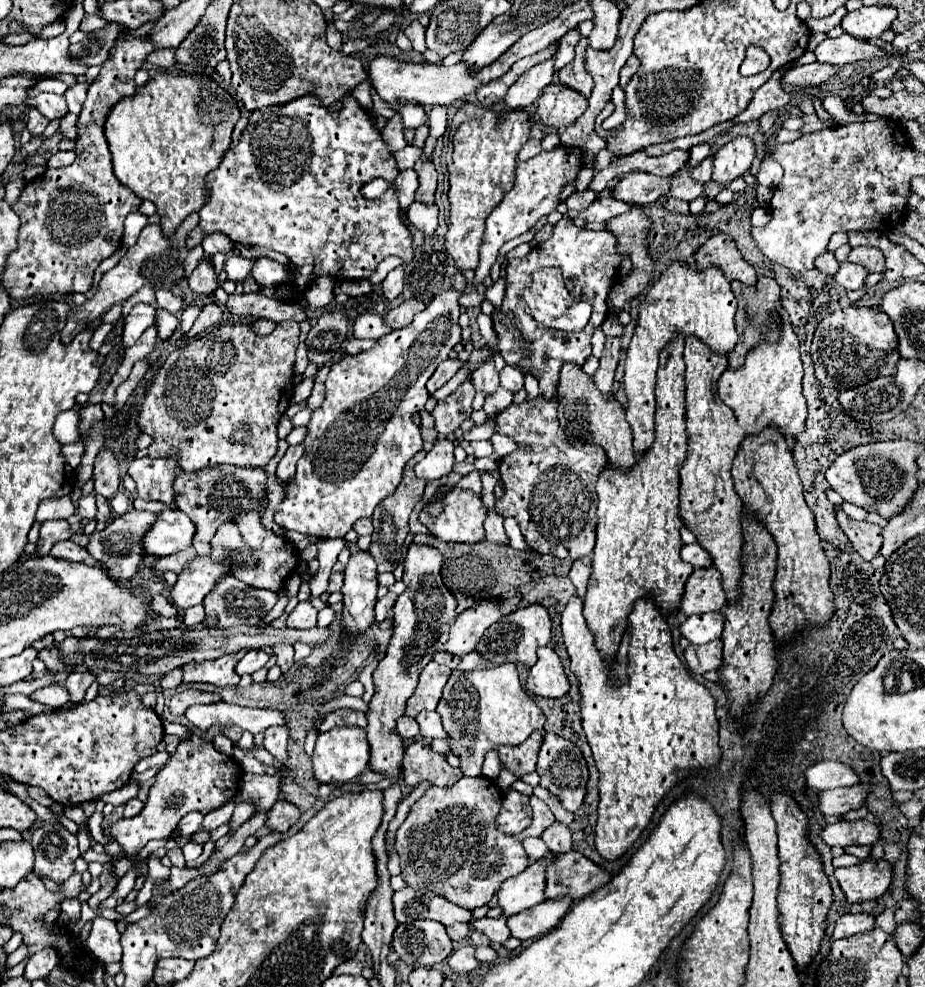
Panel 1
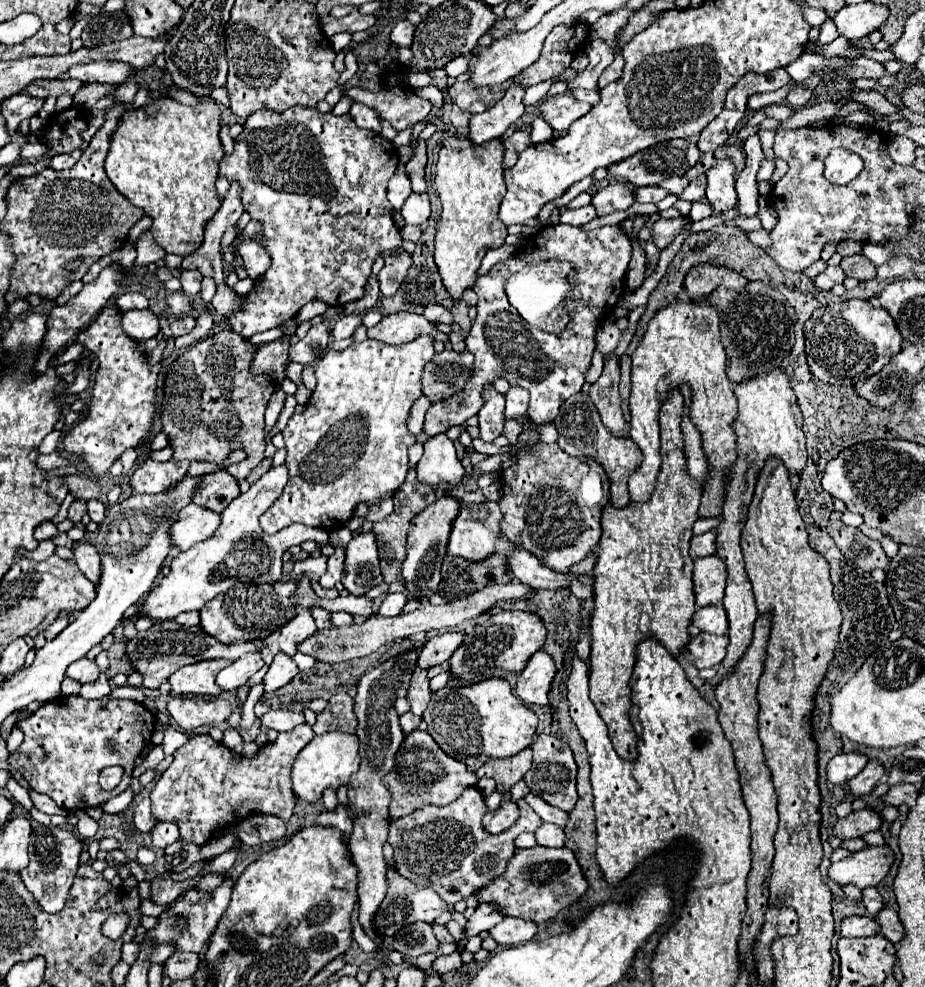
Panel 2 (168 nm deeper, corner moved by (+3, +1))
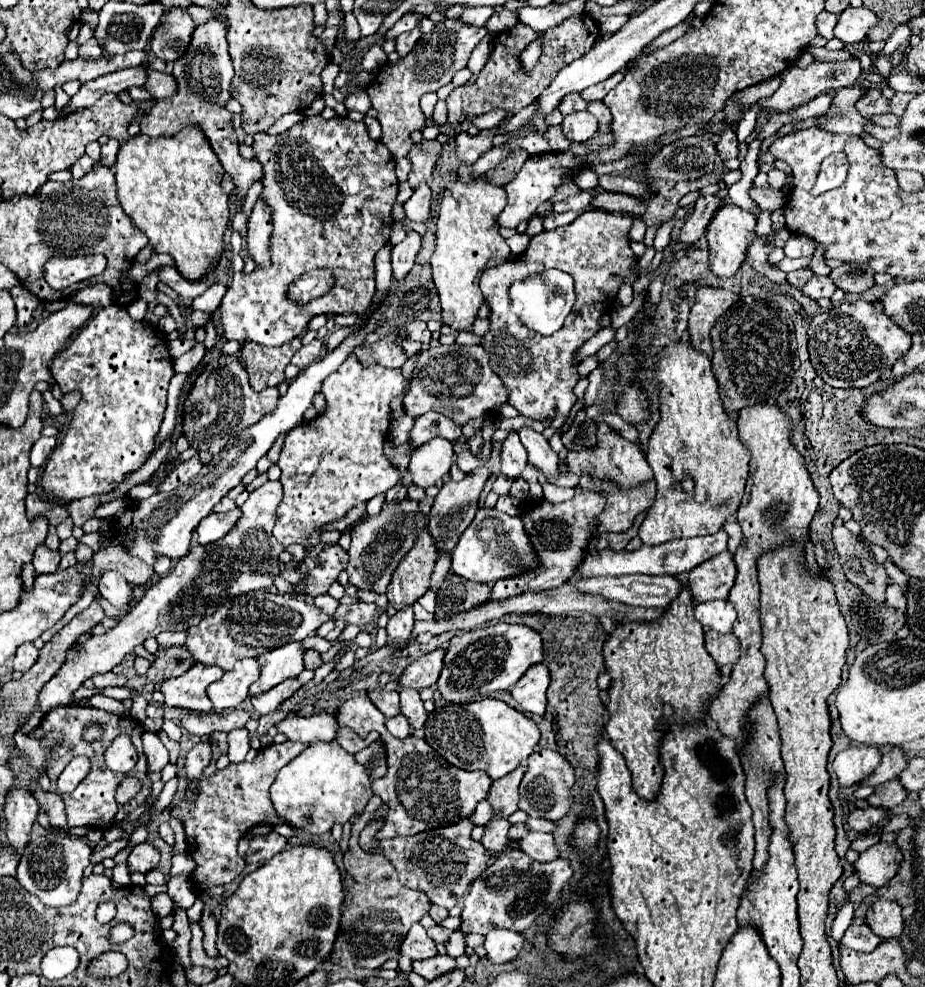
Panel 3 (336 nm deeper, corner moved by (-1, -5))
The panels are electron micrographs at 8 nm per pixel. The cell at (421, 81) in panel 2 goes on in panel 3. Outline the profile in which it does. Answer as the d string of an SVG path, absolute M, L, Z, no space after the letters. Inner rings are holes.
M430 92L430 94L424 94L424 96L422 96L422 100L420 100L420 106L422 106L422 112L426 114L426 118L428 118L428 120L432 118L432 110L434 110L434 104L436 104L436 100L438 100L436 92Z

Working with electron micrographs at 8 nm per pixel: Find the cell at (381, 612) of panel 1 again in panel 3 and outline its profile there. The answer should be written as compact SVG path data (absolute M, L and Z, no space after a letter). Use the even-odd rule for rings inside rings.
M406 606L404 610L398 610L394 616L390 616L386 632L388 632L388 644L394 646L408 646L410 644L410 632L414 624L414 610L412 606Z

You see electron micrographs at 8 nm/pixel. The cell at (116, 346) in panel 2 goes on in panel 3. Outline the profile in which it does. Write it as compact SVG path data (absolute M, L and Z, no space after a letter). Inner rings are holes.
M112 304L108 308L98 310L68 344L68 348L56 354L50 364L50 372L62 392L80 390L82 400L74 410L66 436L62 438L60 446L52 452L42 472L40 486L44 488L46 496L52 494L66 502L110 492L126 472L138 470L154 448L154 438L160 430L166 410L168 382L174 376L172 358L166 350L166 340L164 336L160 336L158 328L152 328L148 322L134 322L128 316L126 308Z

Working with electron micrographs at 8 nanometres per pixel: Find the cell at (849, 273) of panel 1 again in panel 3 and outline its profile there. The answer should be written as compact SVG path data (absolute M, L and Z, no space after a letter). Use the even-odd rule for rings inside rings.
M814 276L810 282L804 284L802 292L814 300L820 300L820 298L830 298L836 292L836 286L830 276Z

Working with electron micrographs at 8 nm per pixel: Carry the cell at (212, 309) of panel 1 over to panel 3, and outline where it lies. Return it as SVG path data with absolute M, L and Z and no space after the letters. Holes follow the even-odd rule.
M196 342L186 354L182 354L180 358L174 360L174 370L176 372L184 372L184 374L192 372L198 366L198 362L202 360L204 352L206 352L206 346L202 342Z

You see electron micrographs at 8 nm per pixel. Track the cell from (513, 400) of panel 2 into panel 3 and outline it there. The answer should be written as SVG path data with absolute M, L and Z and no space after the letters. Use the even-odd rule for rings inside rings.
M522 426L518 430L518 436L520 436L520 442L524 444L524 448L528 452L528 460L536 468L540 468L546 476L558 476L558 472L556 472L558 454L548 446L548 440L540 432L536 432L528 426Z

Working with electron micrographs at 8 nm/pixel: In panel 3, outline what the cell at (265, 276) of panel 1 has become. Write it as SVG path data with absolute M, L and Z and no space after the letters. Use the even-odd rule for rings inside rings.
M262 200L256 202L256 208L252 216L248 218L248 254L256 262L256 266L270 266L270 236L272 236L272 220L270 220L270 210Z

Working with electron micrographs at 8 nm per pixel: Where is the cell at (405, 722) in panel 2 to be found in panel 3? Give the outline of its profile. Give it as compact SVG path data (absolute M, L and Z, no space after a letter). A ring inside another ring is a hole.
M398 714L398 716L394 716L394 718L388 718L388 720L386 720L386 728L388 728L388 732L390 732L392 736L396 736L396 738L408 738L408 736L412 734L410 722L408 722L402 714Z

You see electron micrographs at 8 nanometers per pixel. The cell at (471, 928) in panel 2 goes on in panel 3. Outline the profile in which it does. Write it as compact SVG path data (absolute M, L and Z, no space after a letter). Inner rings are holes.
M456 930L452 932L450 940L446 942L446 952L452 956L452 958L458 958L464 954L464 948L466 948L466 934L462 930Z

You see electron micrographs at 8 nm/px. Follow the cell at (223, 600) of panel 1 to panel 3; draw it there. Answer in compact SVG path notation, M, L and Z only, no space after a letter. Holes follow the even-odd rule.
M254 590L232 598L216 614L204 618L198 626L190 628L184 646L192 652L196 662L214 664L228 672L240 658L256 658L262 652L274 650L276 646L308 638L326 620L330 620L328 614L320 612L316 606L306 604L300 598L280 596L266 590Z

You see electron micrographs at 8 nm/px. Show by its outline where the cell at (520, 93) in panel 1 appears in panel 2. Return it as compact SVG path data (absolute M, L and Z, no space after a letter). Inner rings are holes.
M510 86L506 96L496 102L496 106L488 112L474 114L470 118L470 130L468 130L468 140L472 144L484 144L488 140L504 136L504 132L520 120L524 114L524 104L522 104L524 88L520 86Z

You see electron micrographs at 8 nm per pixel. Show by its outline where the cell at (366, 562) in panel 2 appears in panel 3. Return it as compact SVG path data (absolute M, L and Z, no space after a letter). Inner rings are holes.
M404 500L400 504L386 504L382 506L382 512L374 518L366 518L358 526L352 528L352 544L348 548L350 562L348 562L348 580L358 590L370 590L376 594L384 594L386 586L390 584L392 572L396 570L402 556L412 548L416 534L420 534L422 528L428 526L428 518L422 514L418 502Z

